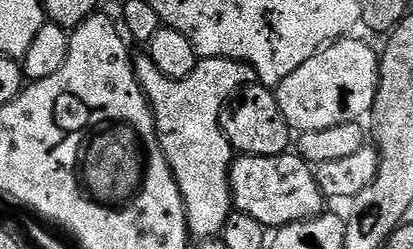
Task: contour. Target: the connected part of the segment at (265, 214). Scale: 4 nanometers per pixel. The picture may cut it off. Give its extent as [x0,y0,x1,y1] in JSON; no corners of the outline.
[229,151,327,227]

